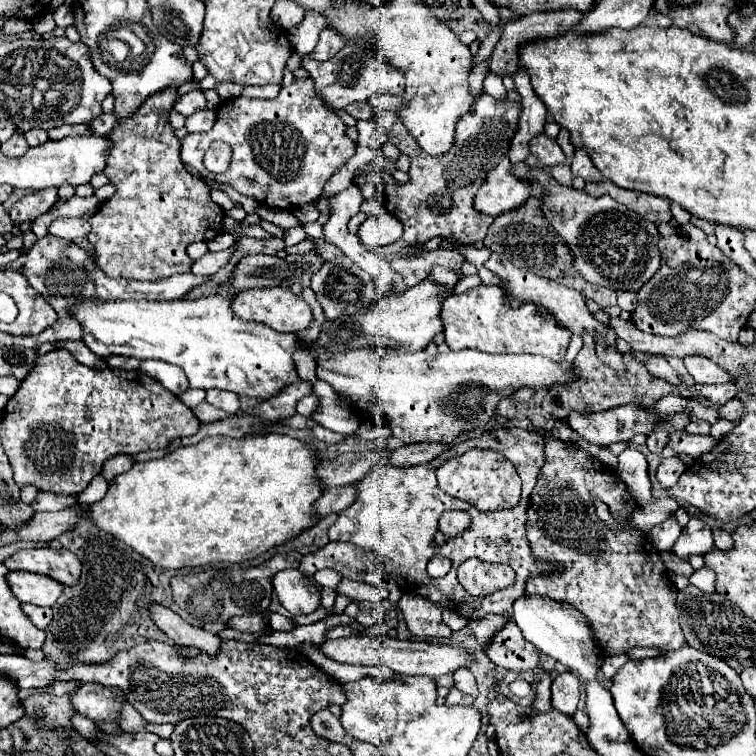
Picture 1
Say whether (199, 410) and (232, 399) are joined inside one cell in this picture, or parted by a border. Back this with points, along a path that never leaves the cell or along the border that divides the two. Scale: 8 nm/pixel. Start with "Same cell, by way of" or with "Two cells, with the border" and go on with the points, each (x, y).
Two cells, with the border (205, 400), (209, 402), (209, 404), (212, 404), (213, 406), (216, 406), (217, 408), (224, 410), (226, 412), (226, 415)

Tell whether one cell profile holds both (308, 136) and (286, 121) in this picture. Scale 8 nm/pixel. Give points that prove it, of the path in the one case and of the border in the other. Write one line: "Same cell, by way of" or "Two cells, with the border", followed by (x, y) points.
Same cell, by way of (307, 130)

